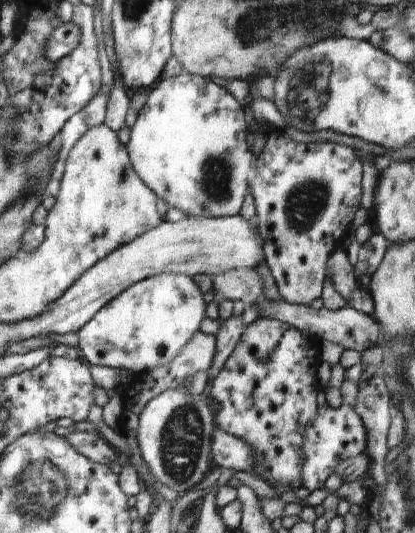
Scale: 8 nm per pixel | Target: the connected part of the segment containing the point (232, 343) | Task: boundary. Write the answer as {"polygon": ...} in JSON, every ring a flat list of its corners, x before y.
{"polygon":[[242,315,231,317,225,320,217,332,216,336,216,352,211,367,207,370,208,379,213,379,229,359,229,355,236,348,237,342,240,340,241,334,244,332]]}

